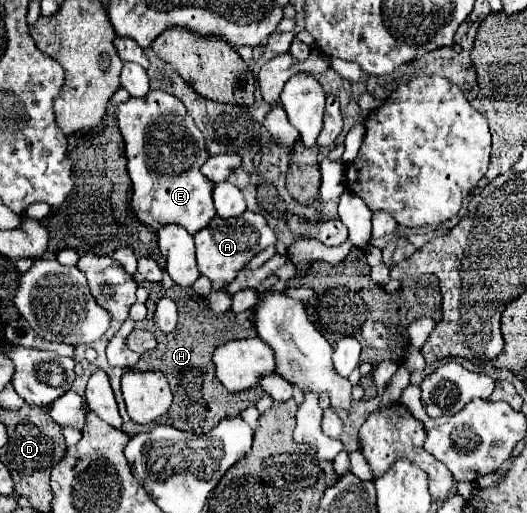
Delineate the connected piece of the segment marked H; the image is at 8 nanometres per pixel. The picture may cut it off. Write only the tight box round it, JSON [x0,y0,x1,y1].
[132,281,260,433]

